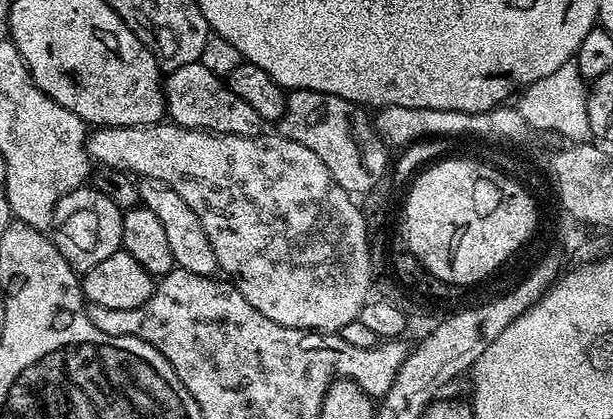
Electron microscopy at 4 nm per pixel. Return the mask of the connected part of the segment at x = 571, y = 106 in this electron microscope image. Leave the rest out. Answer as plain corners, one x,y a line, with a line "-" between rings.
574,63
557,67
553,75
537,79
522,90
523,97
517,102
521,116
532,130
540,129
543,133
560,133
568,137
568,142
586,142
592,136
589,127
589,116
586,111
588,82
583,80
581,71

